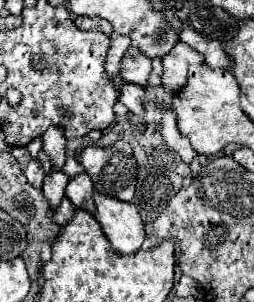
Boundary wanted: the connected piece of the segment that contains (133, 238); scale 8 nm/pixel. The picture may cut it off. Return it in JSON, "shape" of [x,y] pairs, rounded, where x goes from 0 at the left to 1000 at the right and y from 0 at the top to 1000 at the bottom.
{"shape":[[[374,636],[374,722],[406,755],[406,775],[445,808],[445,821],[476,841],[524,841],[555,828],[571,795],[571,762],[555,715],[524,675],[476,669],[437,649],[406,649]]]}

